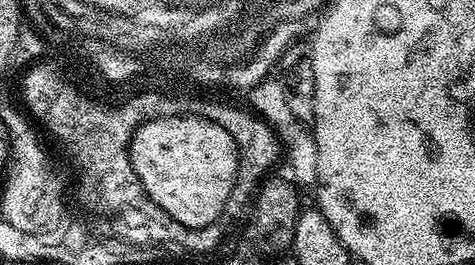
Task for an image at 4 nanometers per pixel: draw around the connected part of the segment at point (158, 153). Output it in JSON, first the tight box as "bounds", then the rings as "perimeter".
{"bounds":[129,116,240,228],"perimeter":[[[157,116],[145,120],[132,136],[129,156],[133,168],[144,187],[144,195],[157,208],[185,228],[202,228],[219,221],[225,215],[230,190],[236,181],[240,158],[236,155],[236,143],[222,126],[204,120],[200,116]]]}

